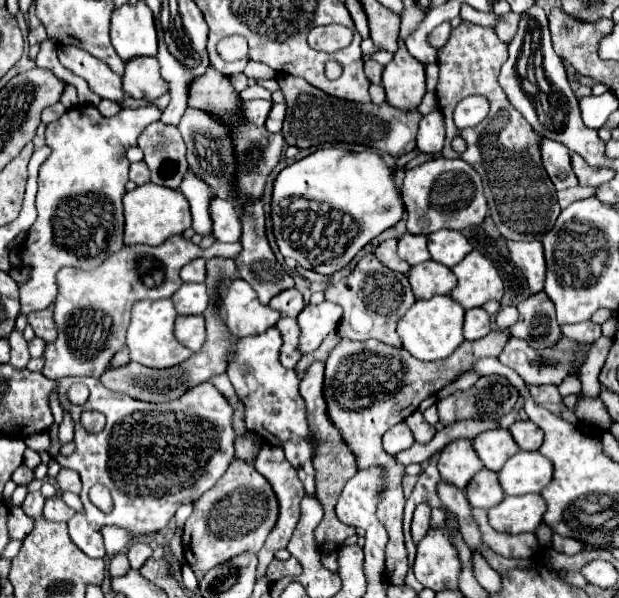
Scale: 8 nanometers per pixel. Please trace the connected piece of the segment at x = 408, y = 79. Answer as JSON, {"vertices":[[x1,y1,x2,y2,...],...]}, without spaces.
{"vertices":[[398,40,398,52,384,68,382,84,386,88,386,100,402,110,416,110,426,94,424,64,412,58,402,40]]}

